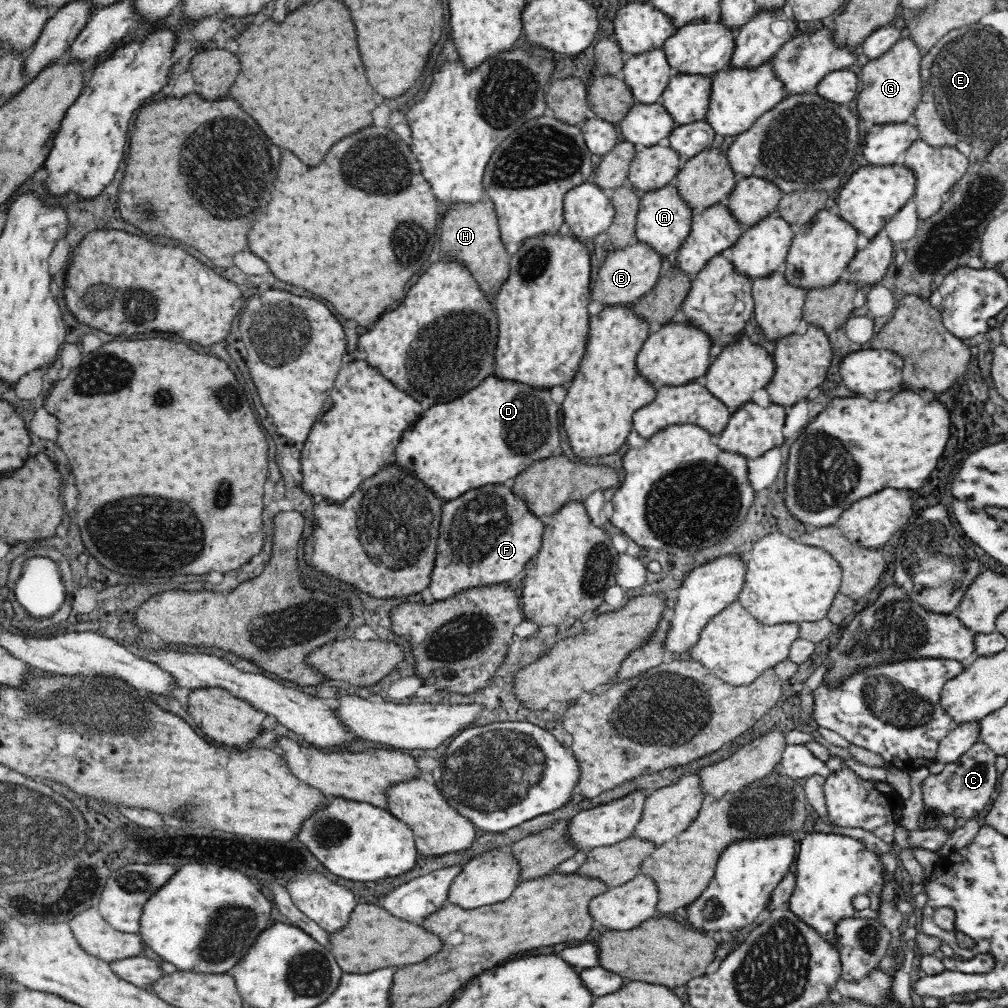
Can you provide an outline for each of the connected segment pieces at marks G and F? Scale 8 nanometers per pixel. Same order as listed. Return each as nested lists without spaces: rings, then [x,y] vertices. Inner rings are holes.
[[[904,33],[902,39],[896,42],[890,50],[886,51],[881,58],[869,60],[862,68],[862,74],[860,74],[862,78],[859,79],[862,86],[860,86],[860,93],[857,94],[856,98],[858,102],[856,108],[862,120],[872,122],[872,124],[902,124],[907,122],[921,102],[921,58],[922,55],[918,50],[917,44]]]
[[[496,482],[472,488],[460,498],[442,506],[440,538],[436,546],[435,565],[431,574],[430,592],[434,600],[450,598],[472,587],[508,584],[518,572],[540,551],[545,526],[531,513],[527,503],[511,490],[509,483]]]

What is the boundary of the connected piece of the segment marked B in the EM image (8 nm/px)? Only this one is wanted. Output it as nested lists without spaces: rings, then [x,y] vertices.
[[[639,239],[620,249],[611,249],[600,267],[594,287],[592,287],[591,300],[600,302],[604,307],[612,306],[613,303],[630,304],[634,307],[647,292],[656,286],[661,277],[661,264],[662,256],[646,242],[640,242]]]

